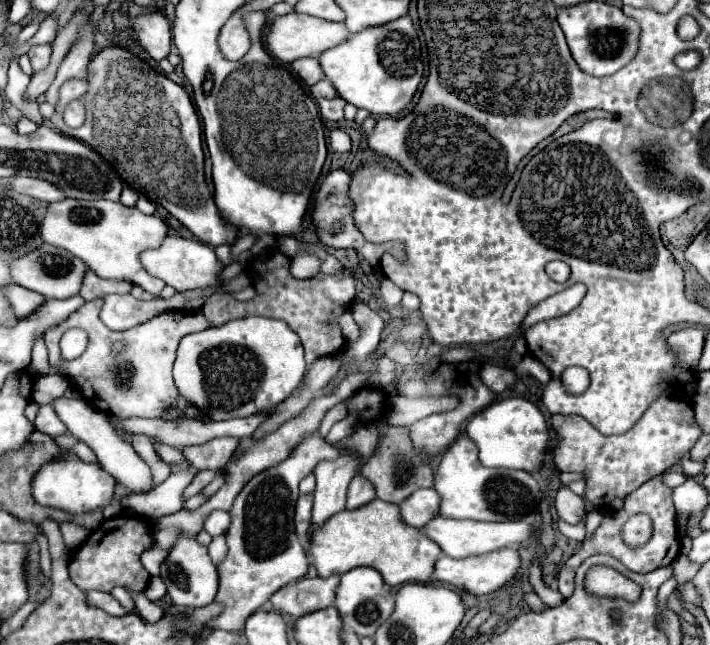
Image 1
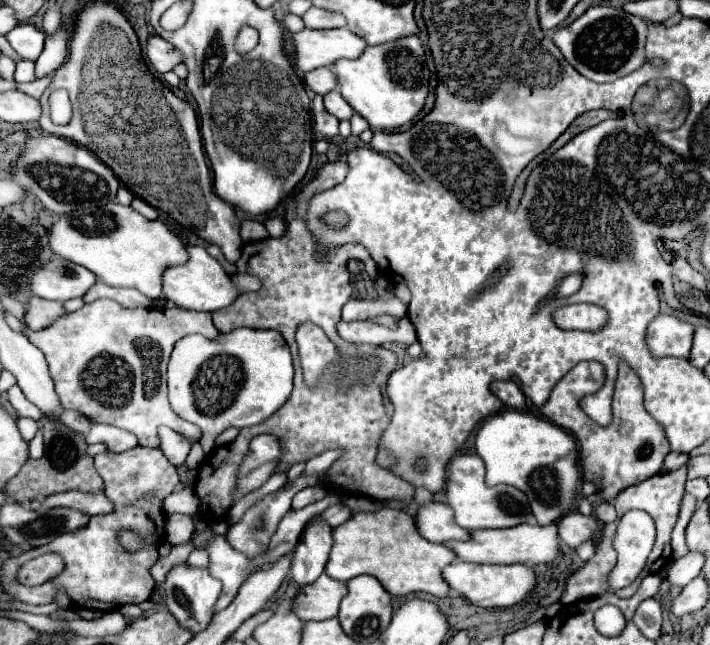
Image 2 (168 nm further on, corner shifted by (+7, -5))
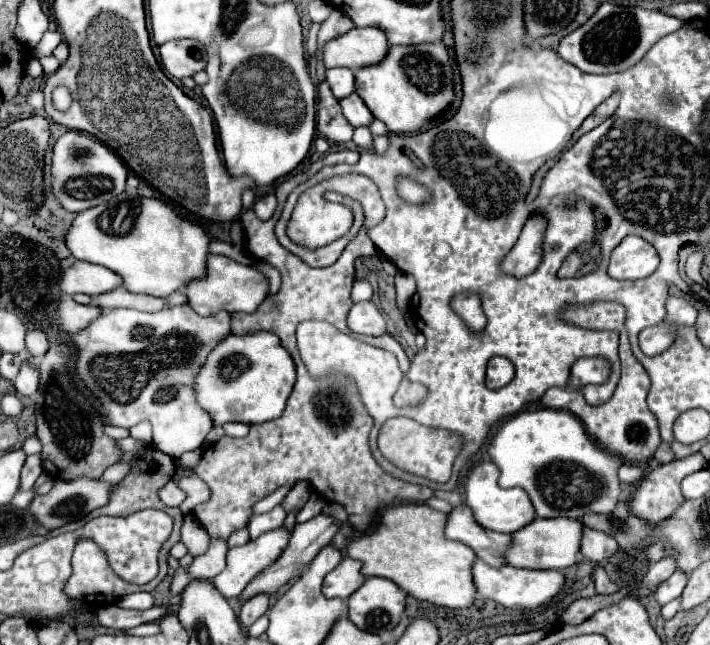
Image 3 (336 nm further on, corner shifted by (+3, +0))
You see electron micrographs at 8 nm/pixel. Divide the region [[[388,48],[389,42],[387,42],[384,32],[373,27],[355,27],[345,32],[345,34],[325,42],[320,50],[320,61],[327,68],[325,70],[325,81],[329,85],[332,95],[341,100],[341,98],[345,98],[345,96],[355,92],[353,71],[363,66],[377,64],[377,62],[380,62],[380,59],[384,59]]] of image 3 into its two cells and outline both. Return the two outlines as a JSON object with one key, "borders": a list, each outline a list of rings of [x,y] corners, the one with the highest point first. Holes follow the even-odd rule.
{"borders":[[[[355,27],[325,42],[320,61],[327,69],[343,67],[356,71],[380,62],[388,48],[389,42],[380,29]]],[[[336,67],[325,70],[325,81],[335,98],[341,100],[355,92],[355,79],[350,68]]]]}

